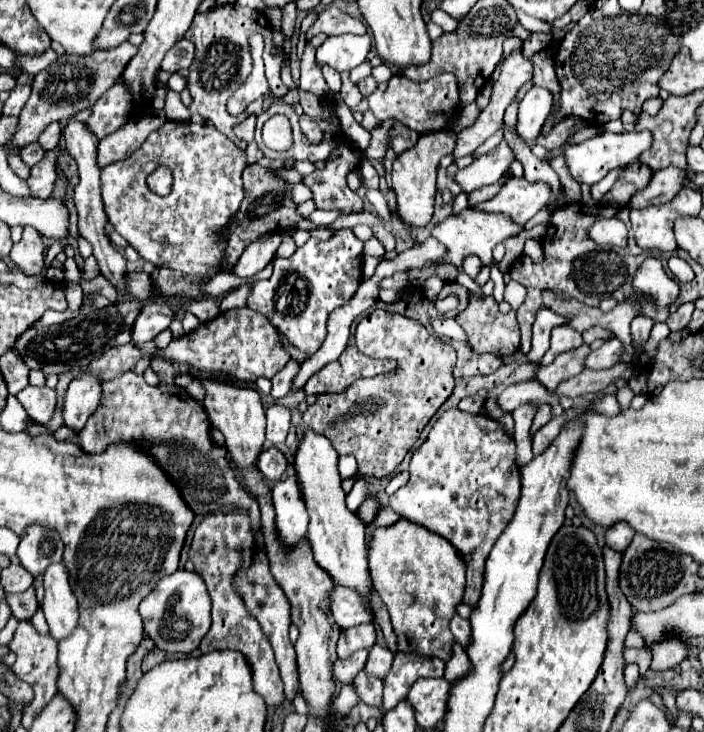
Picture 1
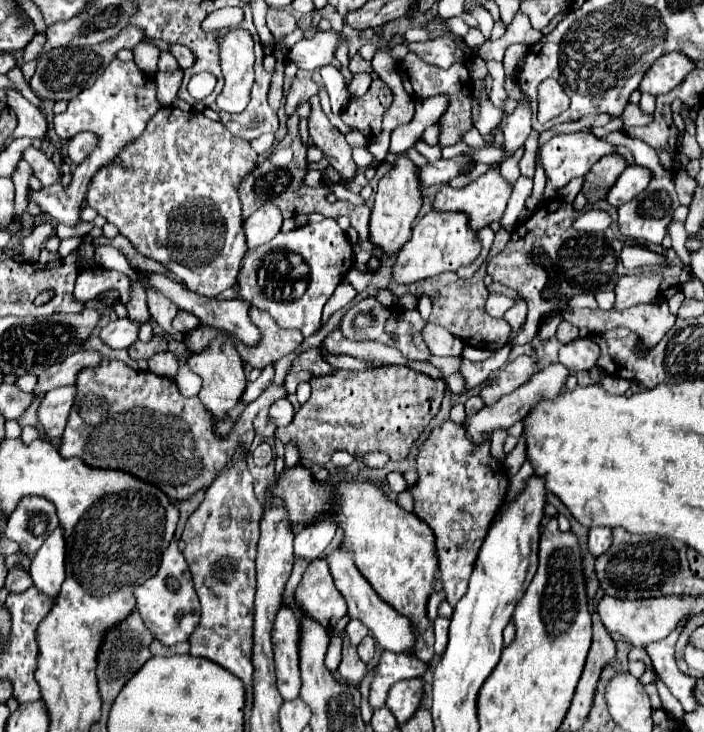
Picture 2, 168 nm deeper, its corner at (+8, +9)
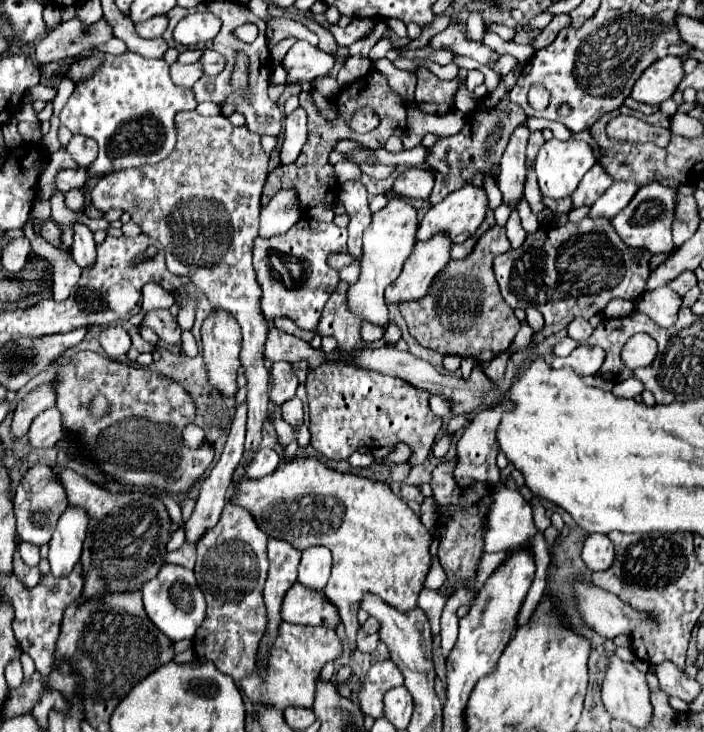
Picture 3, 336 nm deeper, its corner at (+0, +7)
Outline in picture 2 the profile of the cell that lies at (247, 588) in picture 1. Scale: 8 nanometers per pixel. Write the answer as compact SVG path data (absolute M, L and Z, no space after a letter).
M280 607L276 613L274 629L274 663L278 691L282 699L296 699L300 693L300 671L298 671L298 619L292 609Z

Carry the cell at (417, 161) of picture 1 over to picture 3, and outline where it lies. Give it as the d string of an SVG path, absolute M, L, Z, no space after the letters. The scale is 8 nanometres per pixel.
M392 199L382 211L372 215L372 223L364 231L364 255L360 265L360 277L356 283L348 287L346 305L354 315L362 317L372 325L390 325L388 307L384 303L384 289L396 279L396 275L400 275L404 259L408 259L412 247L416 245L416 223L416 209L408 205L404 199Z

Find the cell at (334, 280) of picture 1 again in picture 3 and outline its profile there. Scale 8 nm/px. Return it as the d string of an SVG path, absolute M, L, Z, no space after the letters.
M310 217L300 219L284 235L270 239L254 239L254 271L262 285L262 309L266 319L288 317L300 329L316 331L324 303L332 295L338 279L338 271L330 269L326 257L332 251L346 251L346 229L334 223L318 223Z

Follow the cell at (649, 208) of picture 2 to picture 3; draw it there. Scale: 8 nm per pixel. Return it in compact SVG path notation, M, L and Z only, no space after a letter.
M650 183L648 187L640 187L634 199L610 221L620 239L634 249L648 249L652 255L672 253L672 219L674 219L674 203L676 191L670 187L660 187L658 183Z

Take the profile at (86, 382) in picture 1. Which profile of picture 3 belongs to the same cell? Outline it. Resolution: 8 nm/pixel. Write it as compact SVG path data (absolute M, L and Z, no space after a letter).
M56 407L42 411L30 425L28 431L28 445L32 447L54 447L56 441L62 439L62 419L60 419L60 411L56 411Z

